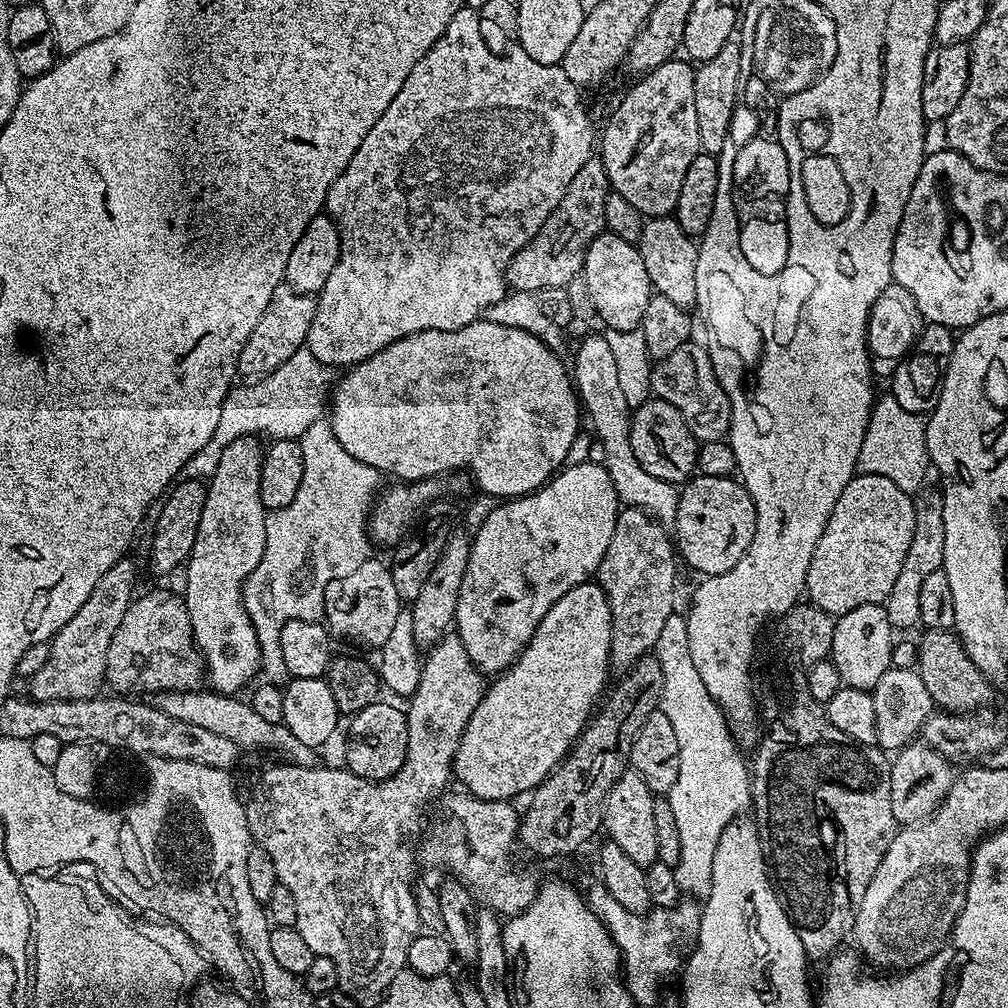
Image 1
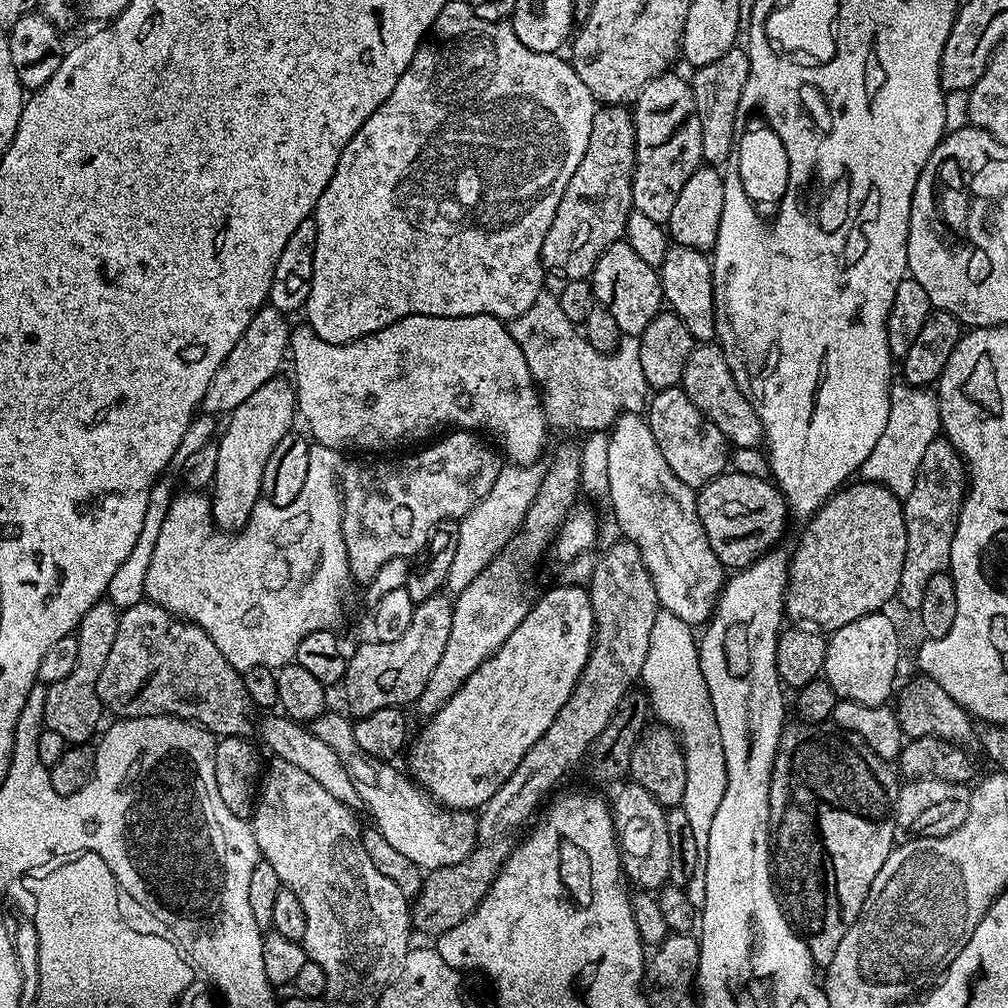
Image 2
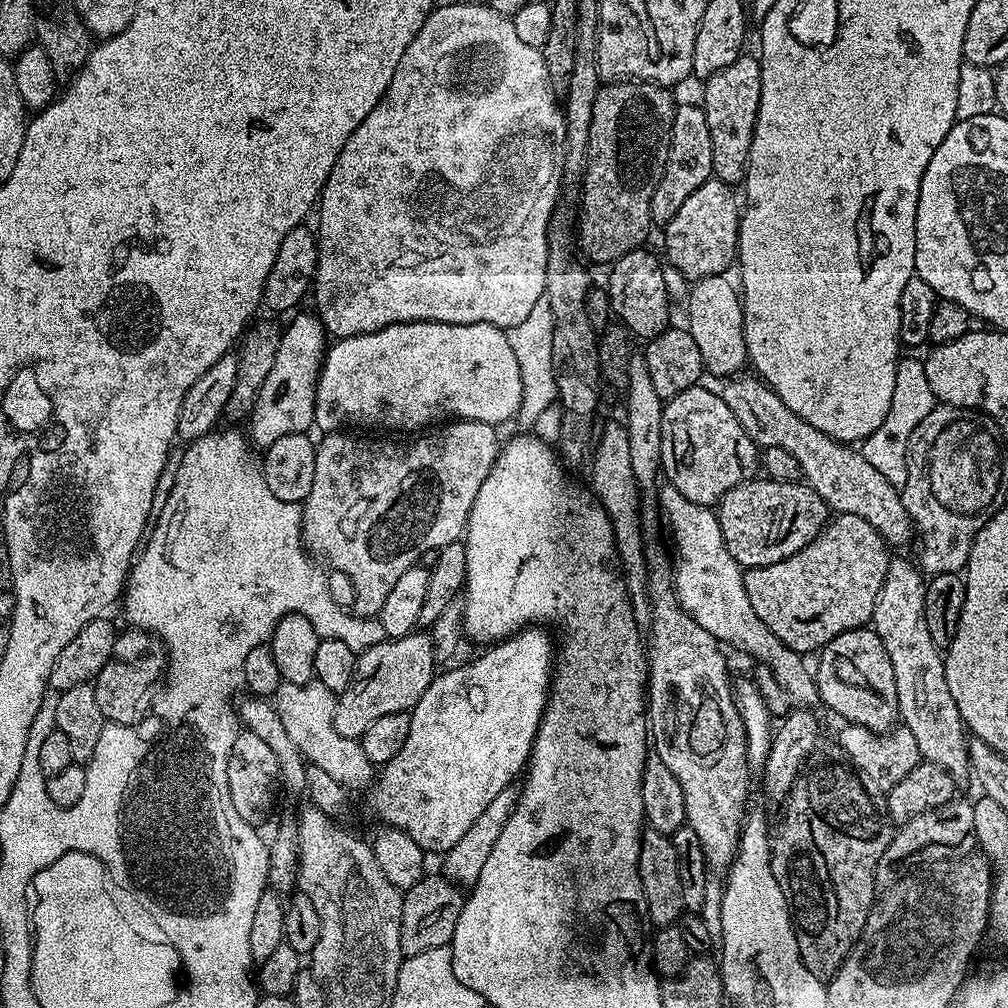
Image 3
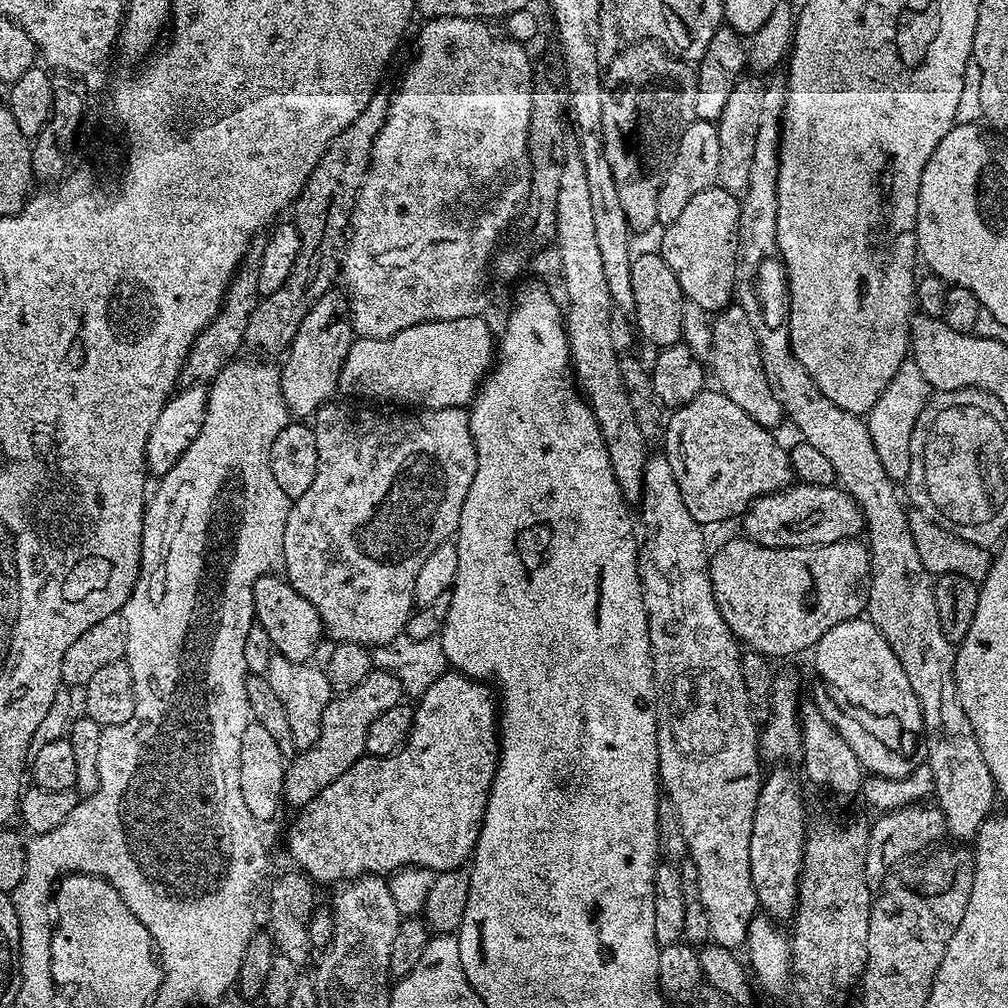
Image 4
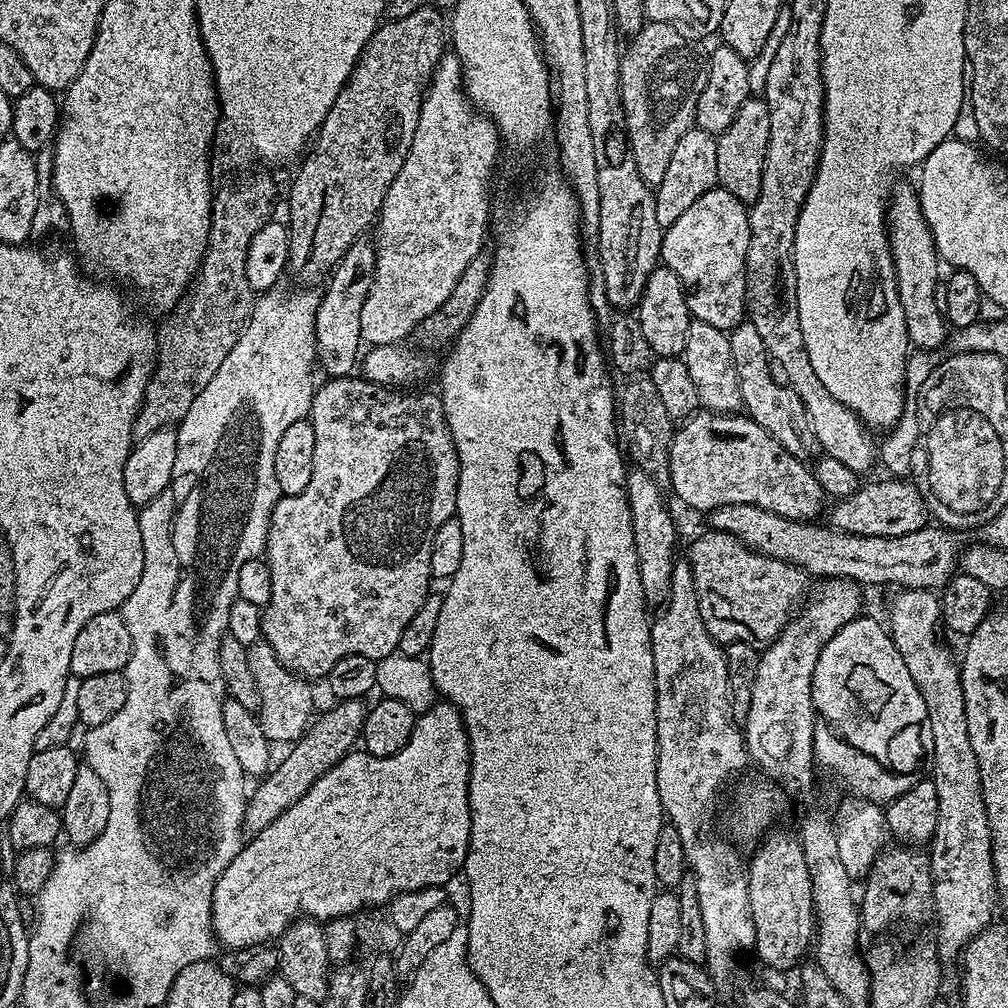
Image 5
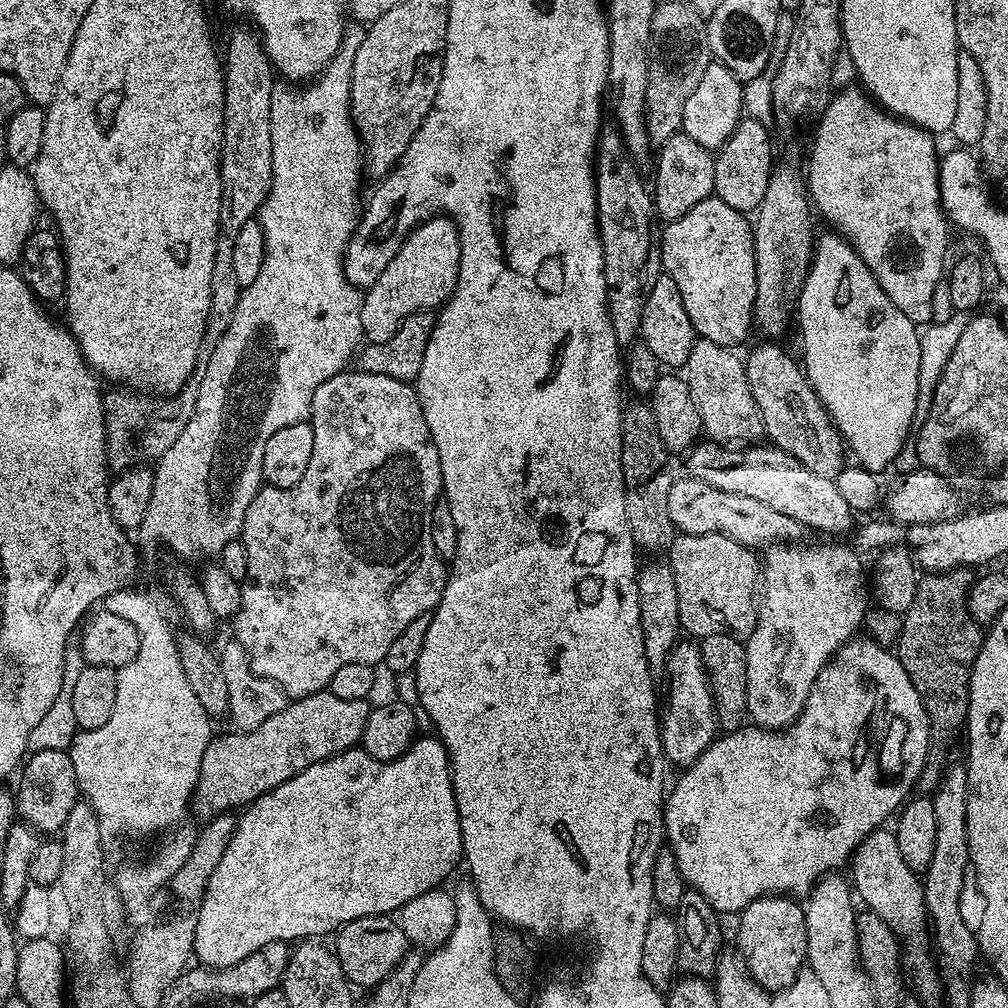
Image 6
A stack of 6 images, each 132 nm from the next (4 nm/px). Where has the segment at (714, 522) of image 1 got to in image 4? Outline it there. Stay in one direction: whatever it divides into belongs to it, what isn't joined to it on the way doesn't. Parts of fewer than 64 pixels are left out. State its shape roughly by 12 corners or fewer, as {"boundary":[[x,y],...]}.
{"boundary":[[793,483],[759,496],[743,535],[805,548],[865,531],[839,486]]}

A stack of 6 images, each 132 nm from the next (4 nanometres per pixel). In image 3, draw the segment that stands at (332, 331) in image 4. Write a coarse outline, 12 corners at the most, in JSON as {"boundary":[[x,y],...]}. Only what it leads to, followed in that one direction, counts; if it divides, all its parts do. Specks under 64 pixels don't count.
{"boundary":[[319,316],[283,325],[246,424],[267,450],[316,422],[330,337]]}

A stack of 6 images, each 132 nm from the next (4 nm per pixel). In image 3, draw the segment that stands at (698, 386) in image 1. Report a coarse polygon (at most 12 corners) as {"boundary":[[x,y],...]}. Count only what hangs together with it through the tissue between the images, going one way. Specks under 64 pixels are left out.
{"boundary":[[752,374],[719,393],[757,449],[782,446],[833,513],[912,544],[901,489]]}

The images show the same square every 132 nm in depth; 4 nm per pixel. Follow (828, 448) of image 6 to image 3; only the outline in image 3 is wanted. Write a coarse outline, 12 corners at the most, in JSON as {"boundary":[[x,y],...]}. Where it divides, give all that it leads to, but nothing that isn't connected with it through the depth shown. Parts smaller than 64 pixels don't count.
{"boundary":[[727,275],[688,289],[688,332],[709,373],[749,363],[744,306]]}

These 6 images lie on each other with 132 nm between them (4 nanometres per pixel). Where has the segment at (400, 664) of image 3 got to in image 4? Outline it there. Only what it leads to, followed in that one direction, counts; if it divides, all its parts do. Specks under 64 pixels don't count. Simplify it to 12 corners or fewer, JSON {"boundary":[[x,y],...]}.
{"boundary":[[374,670],[333,695],[311,748],[284,769],[284,799],[305,808],[365,755],[366,730],[405,699]]}

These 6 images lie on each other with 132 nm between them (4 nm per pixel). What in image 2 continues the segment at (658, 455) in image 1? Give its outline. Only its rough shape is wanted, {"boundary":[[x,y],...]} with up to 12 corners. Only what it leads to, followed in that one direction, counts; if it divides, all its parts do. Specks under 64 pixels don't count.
{"boundary":[[661,388],[646,419],[670,470],[693,490],[723,476],[727,438],[683,388]]}

